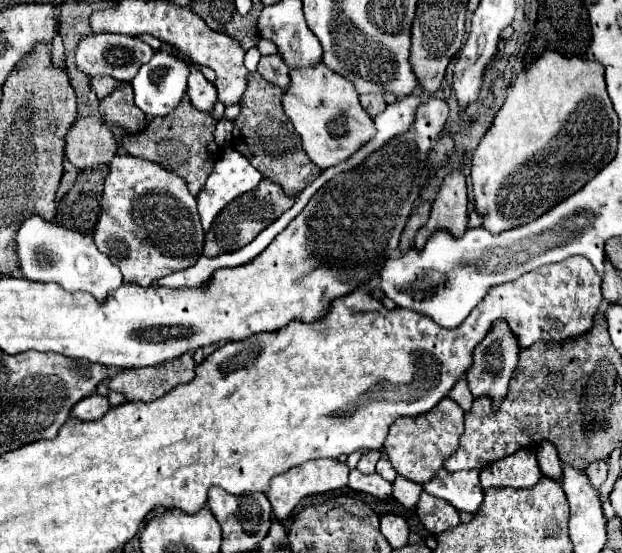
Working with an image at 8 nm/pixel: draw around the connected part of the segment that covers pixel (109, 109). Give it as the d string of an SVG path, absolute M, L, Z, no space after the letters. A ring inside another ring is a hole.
M122 83L122 89L116 89L110 97L100 101L100 115L112 127L120 127L126 133L140 133L148 125L144 111L136 109L128 83Z

